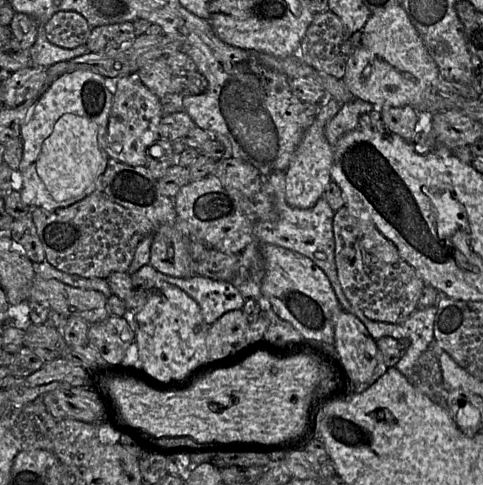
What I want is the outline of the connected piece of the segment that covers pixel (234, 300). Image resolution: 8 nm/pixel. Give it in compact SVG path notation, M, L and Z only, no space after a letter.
M156 273L156 284L169 283L194 299L200 307L207 325L215 323L229 311L241 310L246 299L231 282L213 280L202 276L187 278L172 277Z

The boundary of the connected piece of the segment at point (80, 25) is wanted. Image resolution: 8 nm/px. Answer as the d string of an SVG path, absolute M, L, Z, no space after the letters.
M72 10L55 13L45 24L47 40L63 49L85 45L91 29L87 20Z

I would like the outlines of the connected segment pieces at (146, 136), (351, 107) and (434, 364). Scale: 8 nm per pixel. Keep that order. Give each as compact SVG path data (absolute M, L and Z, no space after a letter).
M136 76L116 79L112 87L112 107L108 117L105 152L110 159L129 166L146 165L146 149L159 137L159 123L163 117L163 101Z
M354 98L341 105L340 110L325 127L325 137L328 143L334 147L340 137L359 127L359 117L369 114L375 106L362 99Z
M429 350L423 352L408 379L433 402L447 409L448 391L444 387L438 358Z

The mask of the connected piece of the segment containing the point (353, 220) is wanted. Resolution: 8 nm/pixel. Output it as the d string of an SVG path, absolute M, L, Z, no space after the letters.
M346 206L334 214L335 264L342 290L349 302L367 318L402 323L417 309L425 282L400 256L395 245L369 221L362 221Z

